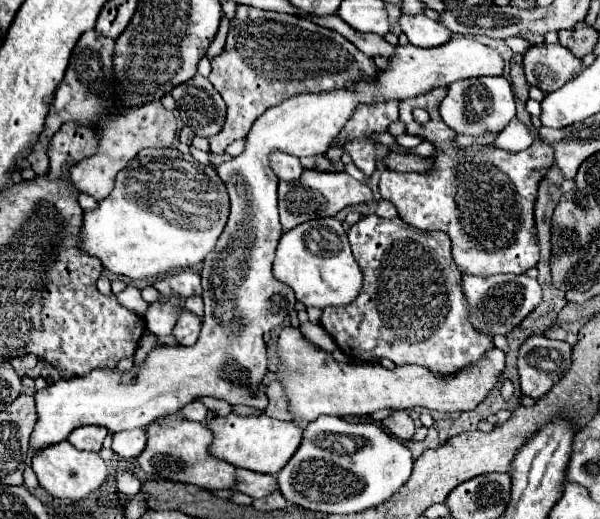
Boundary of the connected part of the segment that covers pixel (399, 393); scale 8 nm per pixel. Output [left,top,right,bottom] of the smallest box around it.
[278,328,504,422]

